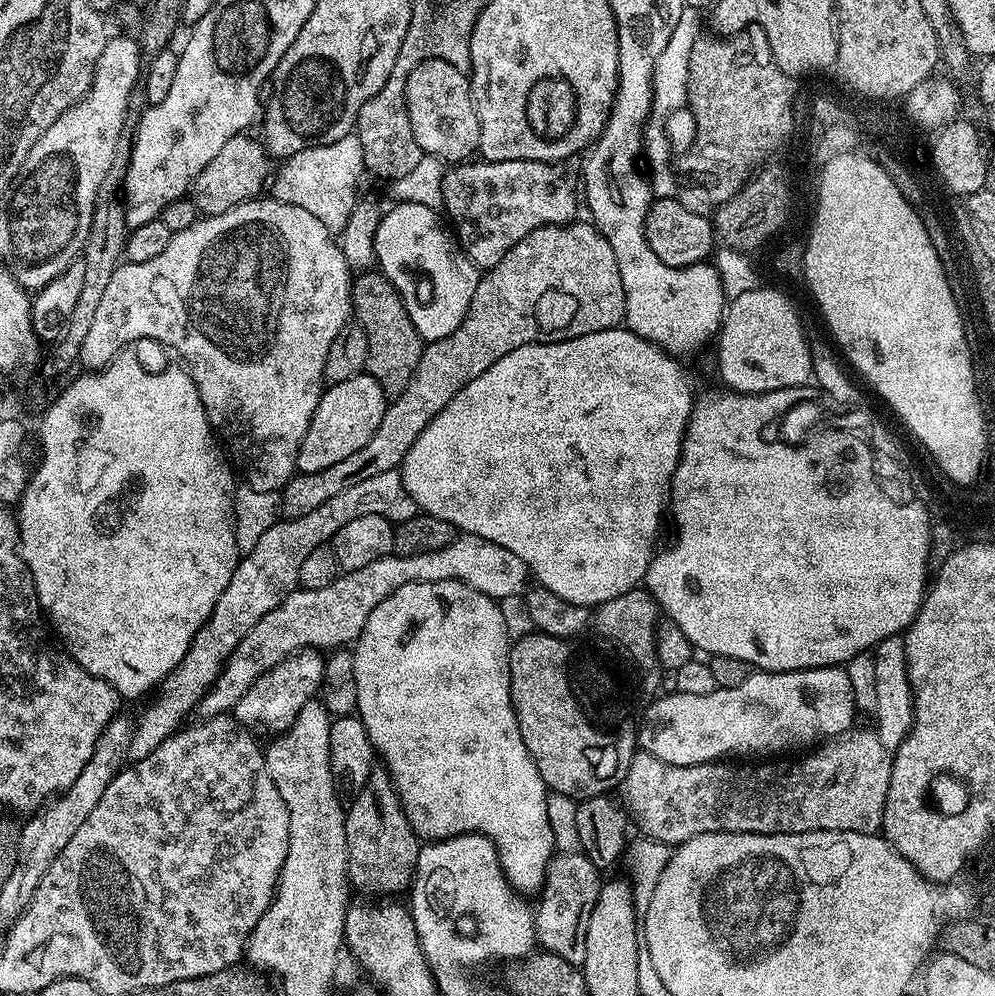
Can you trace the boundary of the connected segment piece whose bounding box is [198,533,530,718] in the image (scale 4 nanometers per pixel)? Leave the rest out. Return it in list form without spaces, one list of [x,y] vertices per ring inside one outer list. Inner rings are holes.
[[[463,533],[442,550],[420,552],[418,555],[383,556],[361,570],[341,573],[330,586],[318,590],[297,588],[274,610],[264,615],[235,648],[219,678],[200,700],[199,715],[207,718],[231,713],[237,702],[261,676],[295,652],[324,648],[334,650],[358,640],[374,608],[404,585],[418,582],[462,583],[487,597],[503,600],[520,590],[522,592],[529,576],[528,567],[520,556],[480,535]]]

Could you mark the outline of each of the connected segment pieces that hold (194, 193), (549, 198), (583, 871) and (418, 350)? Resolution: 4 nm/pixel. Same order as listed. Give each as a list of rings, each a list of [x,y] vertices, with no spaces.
[[[241,134],[230,138],[230,142],[226,142],[226,146],[222,146],[222,150],[218,150],[218,155],[210,161],[210,166],[206,166],[202,174],[198,174],[190,189],[190,200],[195,211],[197,208],[204,216],[226,214],[226,210],[246,200],[257,199],[263,193],[260,192],[263,188],[265,191],[266,181],[270,176],[270,156],[259,139],[251,140],[250,137],[251,135]]]
[[[483,158],[477,159],[477,164],[473,162],[459,163],[456,168],[452,169],[445,175],[444,186],[441,192],[442,195],[442,208],[446,213],[448,211],[447,219],[450,221],[451,227],[454,229],[454,235],[464,253],[475,262],[476,267],[481,270],[489,268],[496,268],[498,262],[502,262],[502,258],[506,258],[506,254],[518,242],[522,242],[522,238],[526,238],[528,234],[534,230],[538,230],[547,224],[570,224],[577,219],[576,216],[576,192],[572,189],[572,184],[559,172],[555,163],[547,160],[485,160]]]
[[[562,852],[553,855],[544,876],[544,887],[539,893],[540,905],[535,905],[536,942],[543,951],[558,954],[566,962],[580,966],[586,958],[586,930],[590,914],[598,902],[602,883],[601,869],[590,857],[580,852]]]
[[[379,270],[364,272],[361,276],[359,273],[352,282],[352,311],[355,323],[363,328],[368,339],[367,375],[379,382],[385,397],[400,396],[406,390],[414,370],[418,370],[426,342],[418,334],[414,322],[410,322],[410,314],[398,290]]]

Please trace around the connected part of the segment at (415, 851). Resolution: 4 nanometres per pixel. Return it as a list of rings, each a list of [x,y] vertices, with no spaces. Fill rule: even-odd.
[[[383,766],[373,767],[368,777],[364,779],[360,792],[349,803],[344,817],[346,830],[346,846],[348,847],[348,882],[353,889],[369,892],[372,898],[392,898],[395,892],[409,891],[412,877],[416,875],[416,863],[422,847],[422,841],[416,831],[410,826],[403,806],[400,805],[400,795],[396,793],[396,784],[388,769]]]

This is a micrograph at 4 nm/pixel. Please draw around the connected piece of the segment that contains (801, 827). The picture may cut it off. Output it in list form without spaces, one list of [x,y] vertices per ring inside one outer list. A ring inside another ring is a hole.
[[[875,730],[856,731],[821,743],[815,750],[801,755],[804,756],[801,760],[786,765],[773,780],[768,780],[767,774],[760,768],[735,768],[732,762],[674,766],[670,762],[662,762],[662,758],[654,754],[640,750],[633,755],[630,770],[624,779],[622,800],[635,827],[636,824],[640,827],[641,837],[669,846],[707,832],[794,834],[830,830],[871,836],[881,831],[884,822],[884,803],[890,790],[893,753],[882,746]]]

